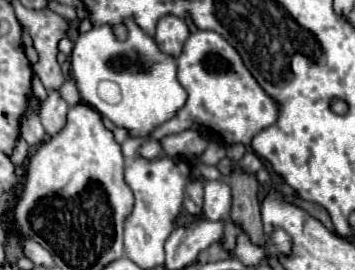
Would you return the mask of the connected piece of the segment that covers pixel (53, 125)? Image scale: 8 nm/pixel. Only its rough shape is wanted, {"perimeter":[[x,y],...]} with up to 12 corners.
{"perimeter":[[48,93],[40,119],[48,135],[64,127],[68,103]]}

